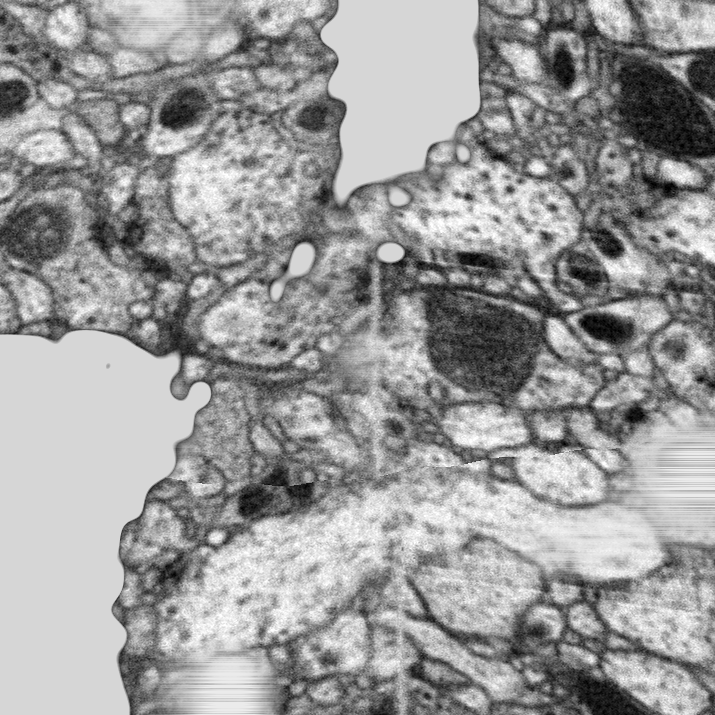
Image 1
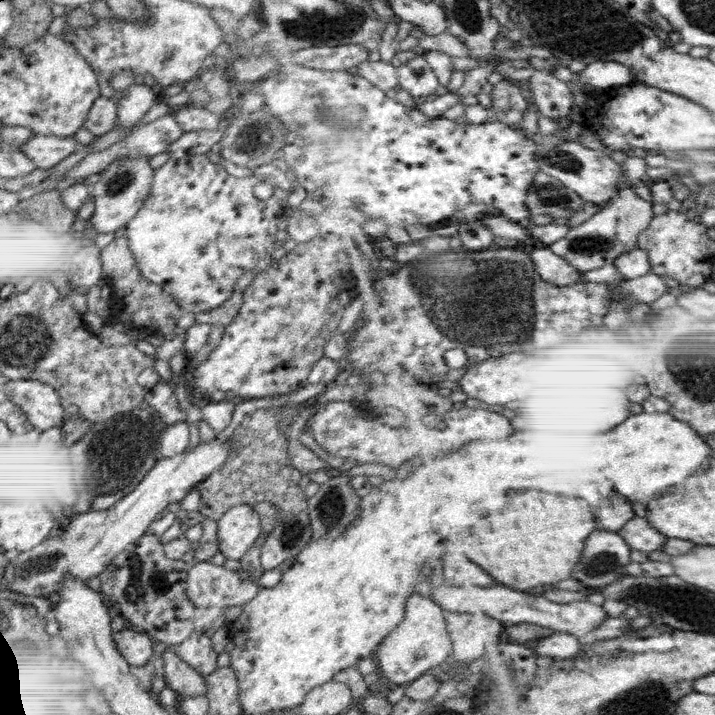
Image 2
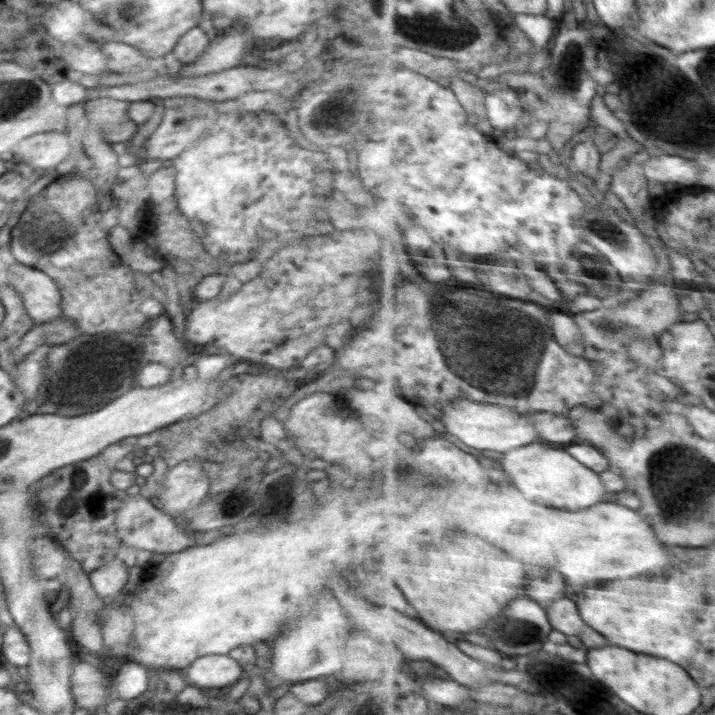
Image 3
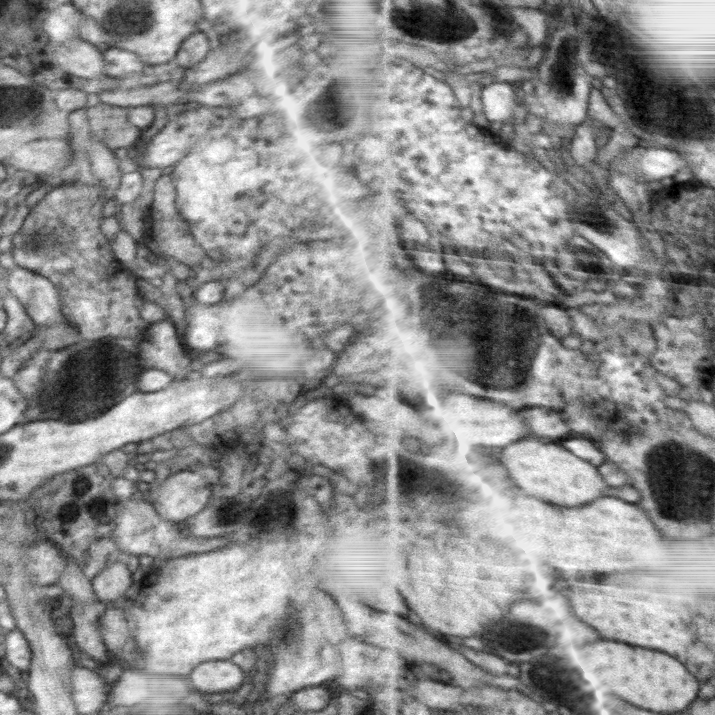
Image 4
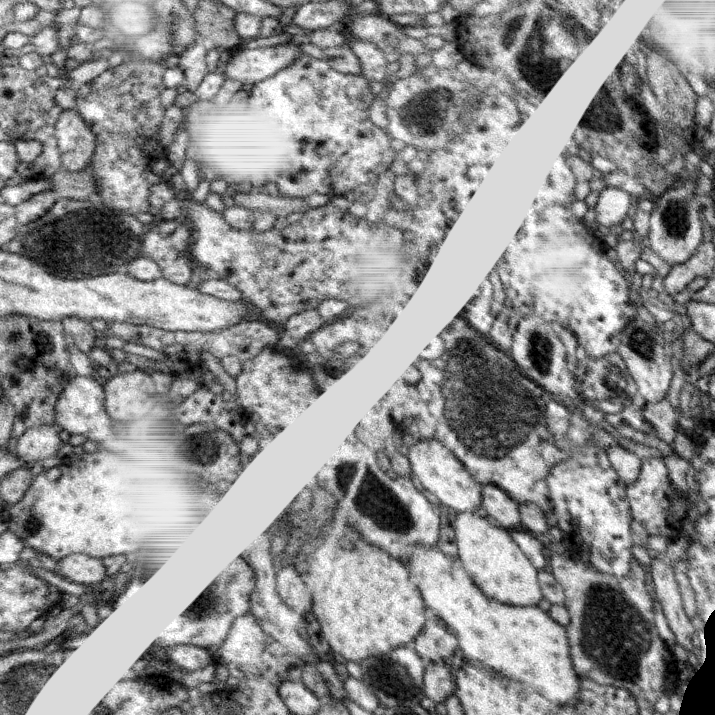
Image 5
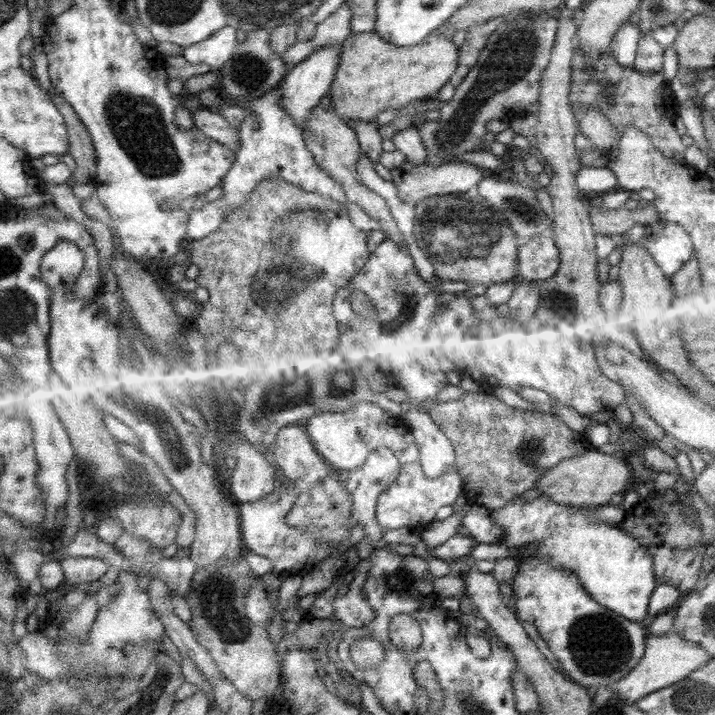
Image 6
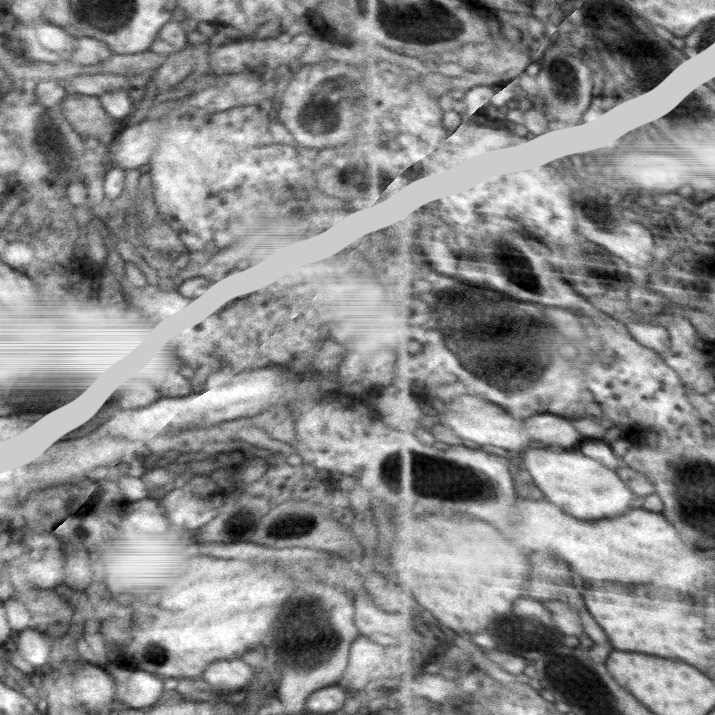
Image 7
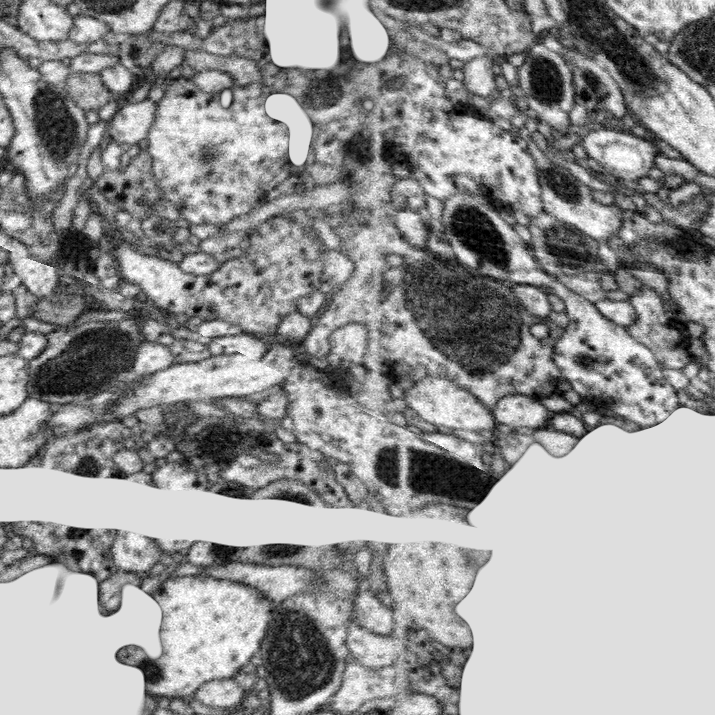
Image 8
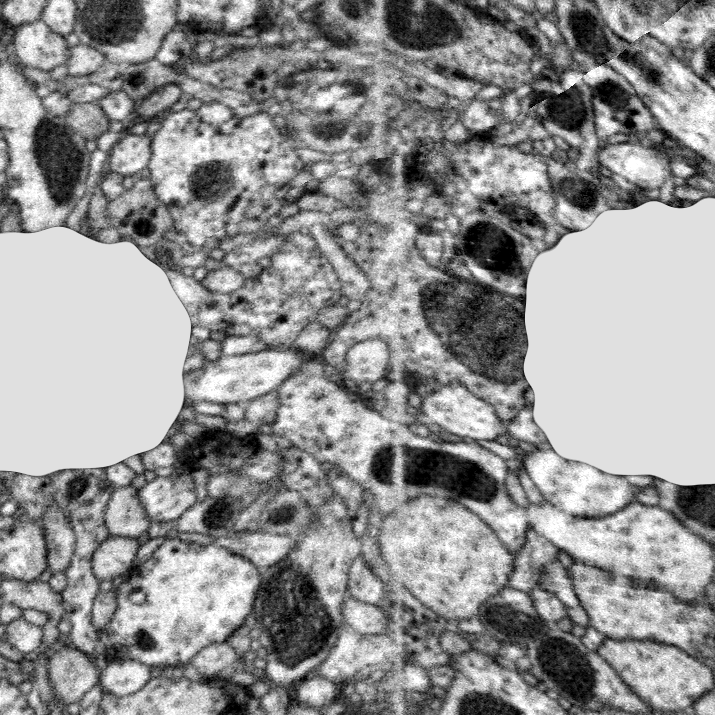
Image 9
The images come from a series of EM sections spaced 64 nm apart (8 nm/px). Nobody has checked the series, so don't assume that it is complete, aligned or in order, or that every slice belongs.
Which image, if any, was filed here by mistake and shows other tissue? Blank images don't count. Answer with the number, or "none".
6

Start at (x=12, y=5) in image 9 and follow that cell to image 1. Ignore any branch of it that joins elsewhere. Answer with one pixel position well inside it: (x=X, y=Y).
(x=67, y=28)

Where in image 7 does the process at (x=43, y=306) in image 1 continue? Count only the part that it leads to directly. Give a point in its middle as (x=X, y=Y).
(x=16, y=293)

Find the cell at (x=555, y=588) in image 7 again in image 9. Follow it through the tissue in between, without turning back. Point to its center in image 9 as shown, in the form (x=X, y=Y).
(x=531, y=562)

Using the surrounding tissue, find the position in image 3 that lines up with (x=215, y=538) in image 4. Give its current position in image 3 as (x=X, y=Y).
(x=212, y=532)

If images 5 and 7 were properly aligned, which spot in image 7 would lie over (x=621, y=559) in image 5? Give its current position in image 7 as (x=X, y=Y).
(x=685, y=426)

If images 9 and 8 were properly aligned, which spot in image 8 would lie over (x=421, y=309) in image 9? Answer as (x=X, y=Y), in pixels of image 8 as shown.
(x=399, y=291)

